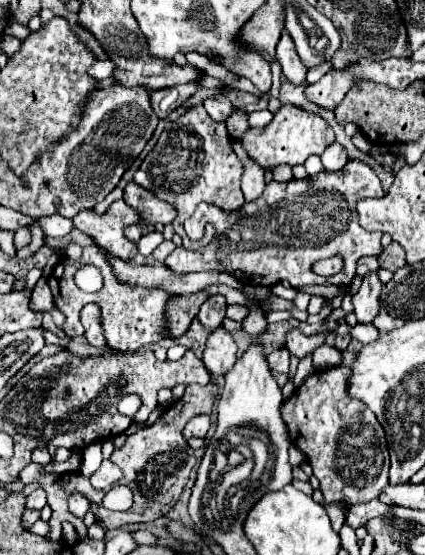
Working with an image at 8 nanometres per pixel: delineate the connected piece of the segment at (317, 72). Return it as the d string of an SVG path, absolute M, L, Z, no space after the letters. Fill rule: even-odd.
M330 61L324 62L323 64L312 68L307 73L306 82L313 84L319 81L330 69L332 69L332 64Z

